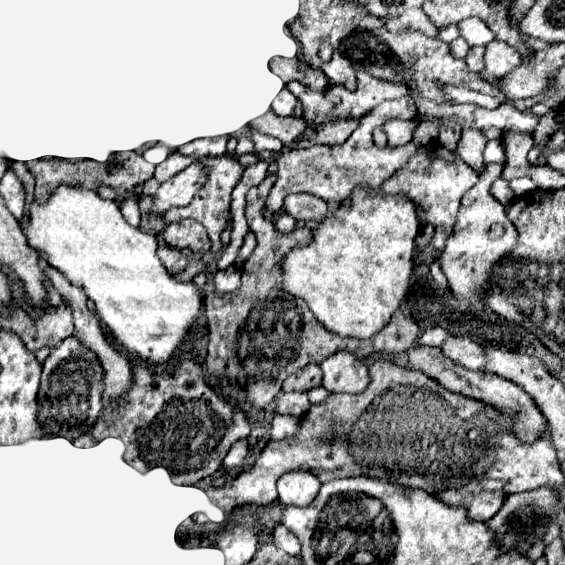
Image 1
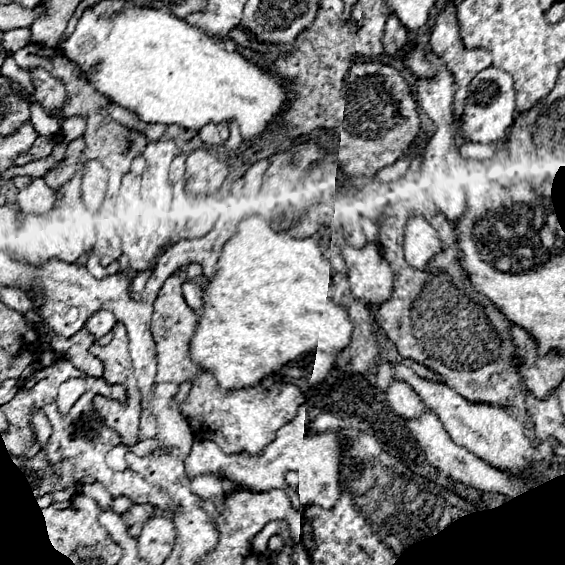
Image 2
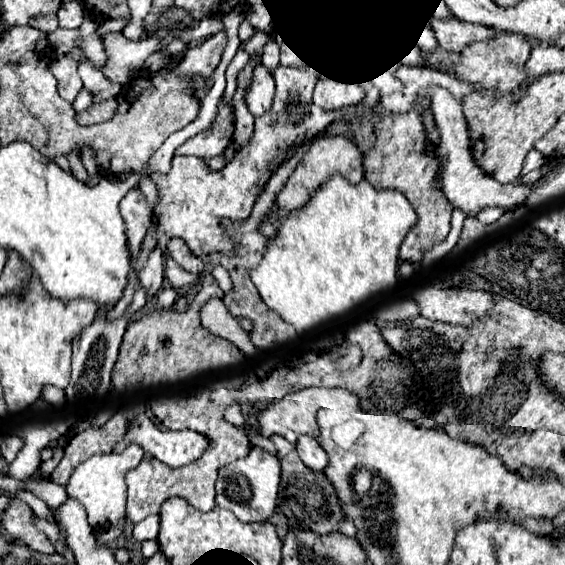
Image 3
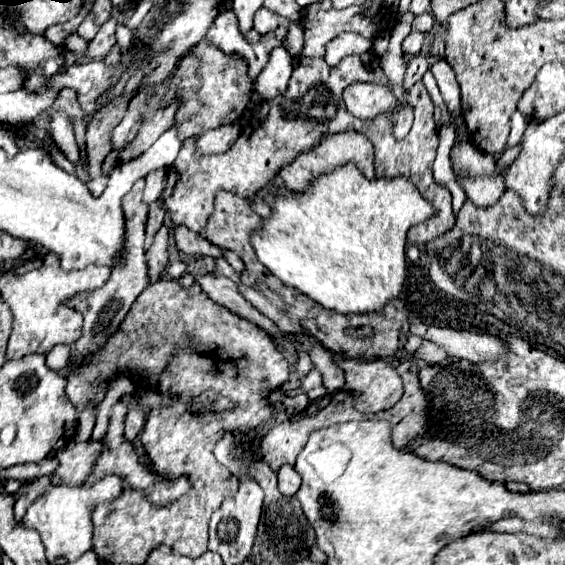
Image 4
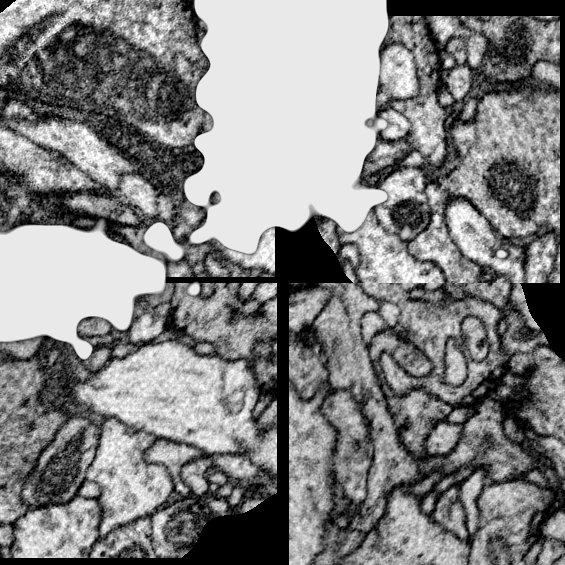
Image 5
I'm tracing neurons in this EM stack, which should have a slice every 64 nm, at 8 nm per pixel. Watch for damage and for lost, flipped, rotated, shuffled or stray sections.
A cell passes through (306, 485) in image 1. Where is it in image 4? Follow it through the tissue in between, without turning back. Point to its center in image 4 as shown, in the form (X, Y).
(289, 481)

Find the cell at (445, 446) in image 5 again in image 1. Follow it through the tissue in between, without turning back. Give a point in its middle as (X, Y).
(284, 104)

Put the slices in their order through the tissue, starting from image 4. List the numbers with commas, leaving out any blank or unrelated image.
4, 3, 5, 2, 1

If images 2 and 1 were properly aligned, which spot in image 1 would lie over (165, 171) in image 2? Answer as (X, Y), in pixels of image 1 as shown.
(166, 207)

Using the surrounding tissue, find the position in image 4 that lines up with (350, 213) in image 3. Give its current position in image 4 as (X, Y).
(365, 207)

